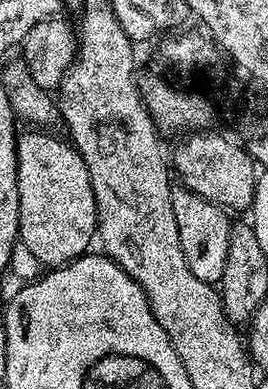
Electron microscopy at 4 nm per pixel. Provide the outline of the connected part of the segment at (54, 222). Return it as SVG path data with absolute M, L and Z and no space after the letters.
M32 129L17 138L18 193L19 193L19 242L28 247L30 253L45 268L59 268L83 256L91 241L95 240L96 200L90 183L86 163L74 145L60 140L46 131Z

